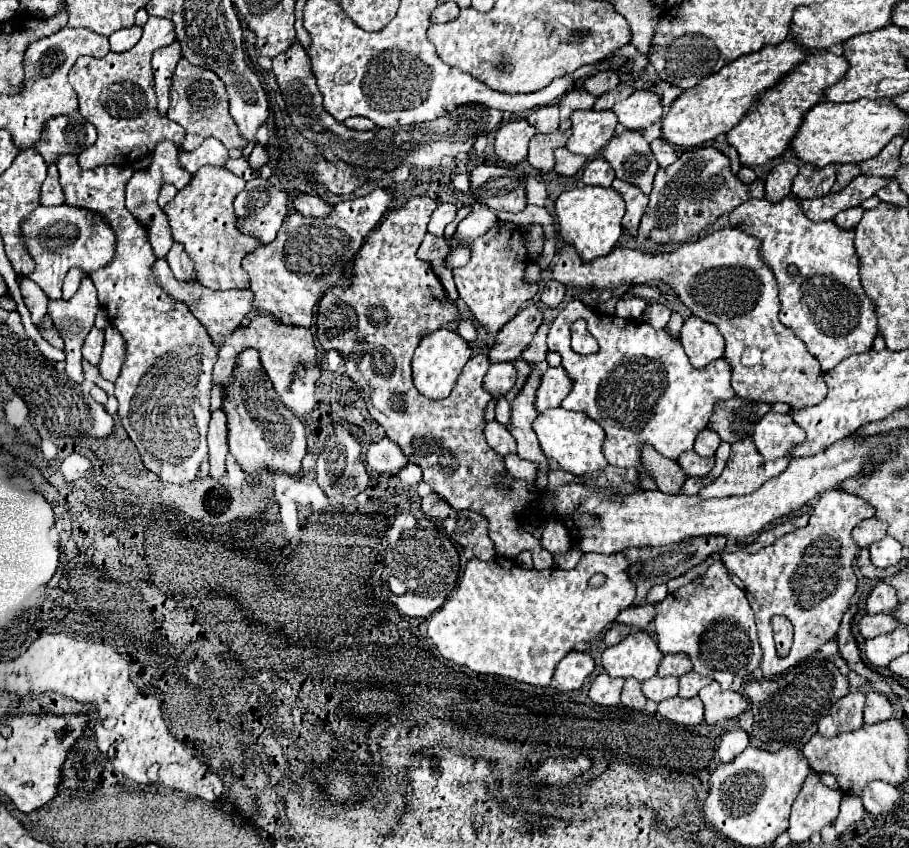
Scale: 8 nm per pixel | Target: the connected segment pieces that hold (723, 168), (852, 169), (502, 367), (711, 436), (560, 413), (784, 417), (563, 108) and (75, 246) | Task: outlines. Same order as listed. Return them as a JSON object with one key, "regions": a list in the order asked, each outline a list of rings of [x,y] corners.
{"regions":[[[[716,148],[686,150],[672,166],[656,172],[654,188],[640,222],[636,242],[644,248],[650,244],[684,242],[690,236],[698,236],[716,218],[750,198],[764,198],[764,184],[760,180],[742,184],[738,176],[730,172],[728,158]]],[[[840,164],[836,170],[836,182],[832,186],[832,192],[840,192],[844,190],[844,186],[848,186],[848,182],[852,182],[852,178],[860,176],[860,168],[858,164]]],[[[500,362],[500,364],[492,364],[488,374],[484,376],[484,390],[488,390],[488,394],[492,394],[492,398],[496,398],[496,394],[506,396],[508,390],[512,390],[516,382],[516,370],[512,362]]],[[[704,428],[700,434],[698,434],[698,438],[696,438],[696,442],[694,442],[694,450],[700,454],[700,456],[714,456],[714,452],[716,452],[716,448],[720,446],[720,436],[716,434],[716,432],[712,432],[710,428]]],[[[548,408],[546,412],[538,414],[532,422],[532,430],[538,436],[540,448],[548,460],[556,460],[560,468],[572,472],[574,476],[584,476],[588,472],[596,472],[608,466],[604,454],[602,454],[602,442],[604,442],[604,430],[596,426],[592,418],[580,412],[568,412],[562,408]]],[[[768,412],[754,428],[752,442],[766,460],[790,456],[790,450],[804,440],[804,430],[796,426],[790,414]]],[[[574,86],[572,90],[568,90],[558,106],[560,106],[560,130],[568,130],[570,128],[570,114],[574,110],[586,110],[586,108],[592,108],[596,102],[596,98],[592,94],[588,94],[584,88],[580,86]]],[[[66,204],[54,208],[36,206],[36,210],[32,210],[32,214],[20,224],[20,236],[28,246],[28,254],[32,254],[32,260],[36,262],[28,278],[44,290],[48,300],[60,298],[62,280],[70,268],[92,272],[106,266],[114,256],[112,228],[98,214]]]]}

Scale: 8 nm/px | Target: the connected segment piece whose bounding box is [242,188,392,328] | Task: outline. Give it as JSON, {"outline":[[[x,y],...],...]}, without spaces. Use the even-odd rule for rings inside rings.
{"outline":[[[376,188],[364,198],[344,200],[332,206],[326,218],[306,218],[298,212],[288,214],[284,226],[272,244],[258,246],[250,256],[242,260],[242,268],[250,276],[250,290],[254,294],[256,310],[272,314],[286,326],[310,326],[314,320],[316,304],[322,294],[332,286],[344,286],[344,270],[356,256],[368,232],[386,214],[392,202],[392,192]]]}

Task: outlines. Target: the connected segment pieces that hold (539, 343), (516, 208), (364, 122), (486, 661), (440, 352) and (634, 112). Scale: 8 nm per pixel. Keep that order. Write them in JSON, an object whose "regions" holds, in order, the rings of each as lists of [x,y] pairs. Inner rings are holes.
{"regions":[[[[540,326],[540,330],[536,332],[536,336],[532,338],[532,342],[522,350],[522,358],[530,364],[536,364],[540,360],[546,358],[548,348],[546,348],[546,334],[548,334],[548,326]]],[[[478,166],[470,172],[470,194],[490,210],[520,212],[526,208],[524,176],[518,168]]],[[[348,118],[344,122],[346,128],[352,128],[352,130],[372,130],[374,124],[368,120],[368,118]]],[[[584,554],[576,568],[560,570],[524,570],[508,558],[494,558],[482,562],[472,558],[462,576],[456,582],[456,588],[448,594],[446,602],[430,618],[430,636],[442,658],[468,668],[477,674],[500,674],[516,682],[526,682],[532,686],[548,686],[554,674],[556,664],[572,650],[578,642],[588,642],[606,630],[620,610],[628,608],[636,598],[636,582],[628,578],[628,558],[620,554]],[[594,574],[604,574],[604,586],[590,586],[588,580]]],[[[446,328],[434,330],[432,334],[428,334],[426,338],[420,340],[420,344],[414,352],[414,358],[412,358],[412,380],[414,380],[416,390],[422,396],[428,396],[432,400],[446,398],[452,392],[456,378],[460,376],[460,370],[470,360],[470,356],[472,356],[472,350],[470,350],[468,342],[458,336],[458,332],[452,332]]],[[[636,90],[624,102],[612,106],[620,124],[628,130],[644,130],[662,118],[660,98],[650,90]]]]}

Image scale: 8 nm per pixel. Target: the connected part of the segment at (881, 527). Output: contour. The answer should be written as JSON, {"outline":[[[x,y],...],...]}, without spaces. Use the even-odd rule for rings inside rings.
{"outline":[[[876,516],[868,518],[854,528],[852,536],[860,548],[870,546],[870,544],[874,544],[886,536],[886,522],[880,522]]]}

